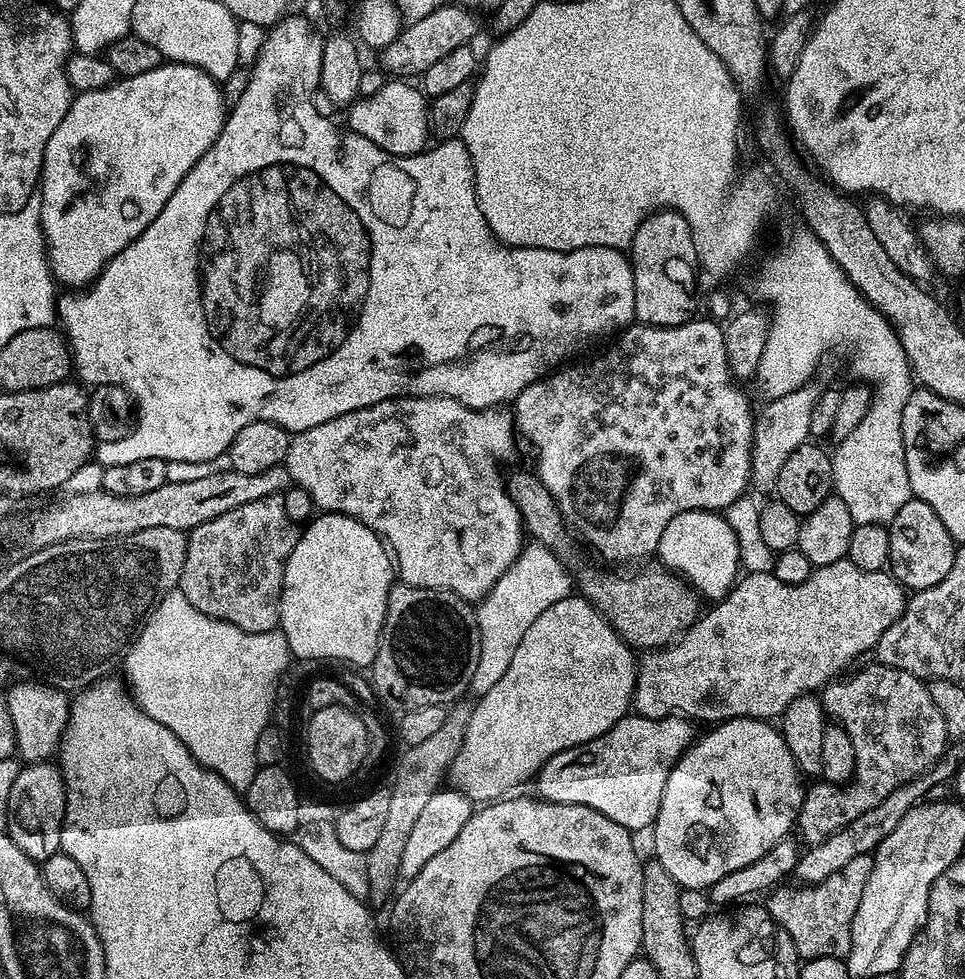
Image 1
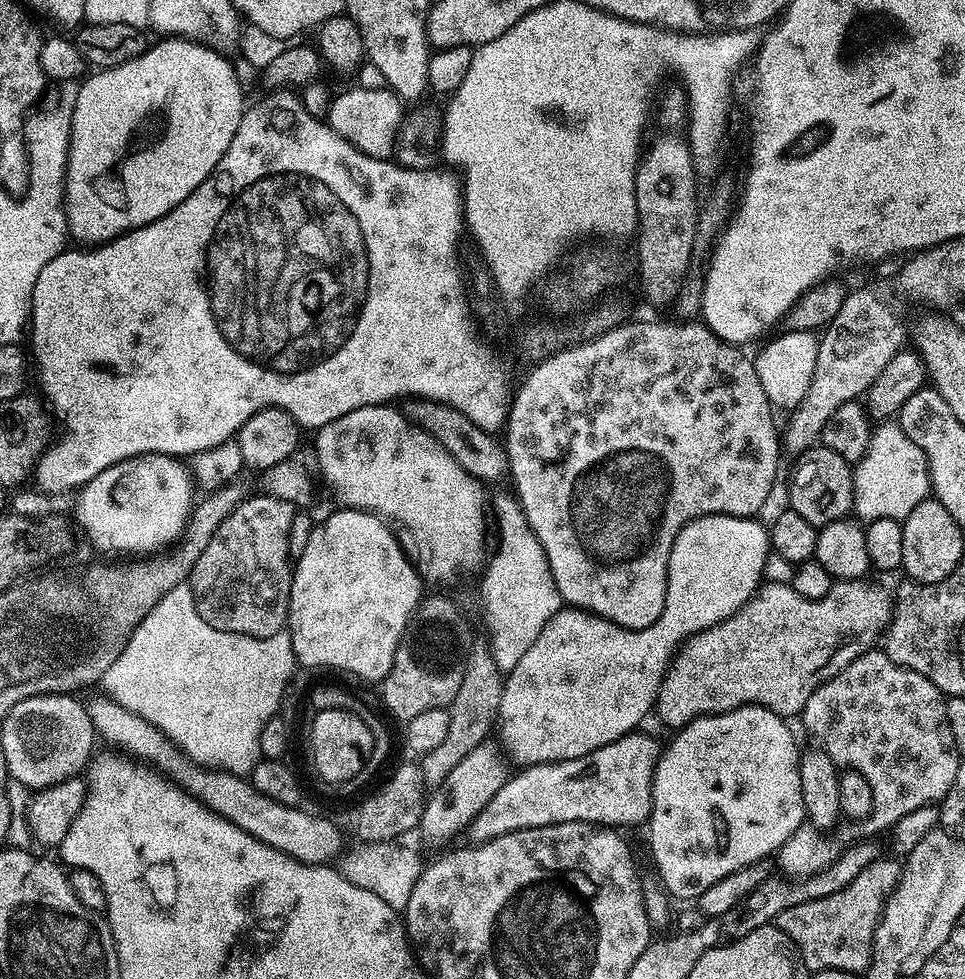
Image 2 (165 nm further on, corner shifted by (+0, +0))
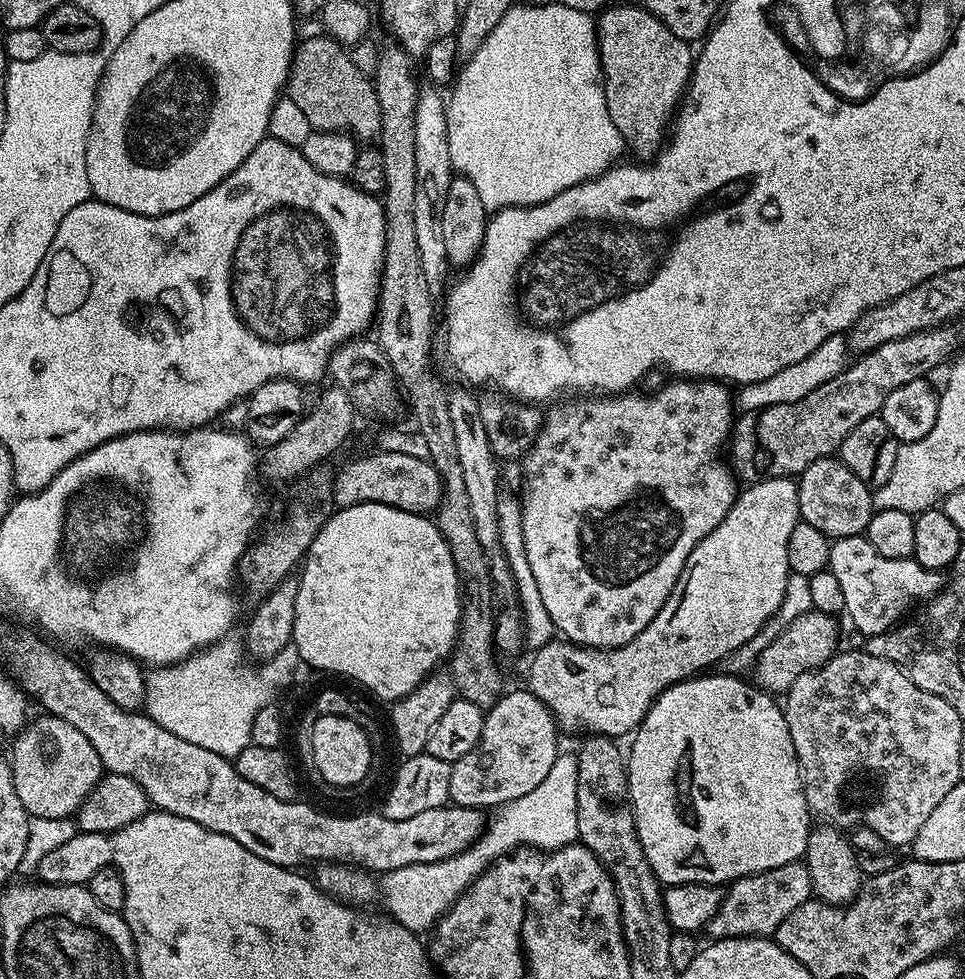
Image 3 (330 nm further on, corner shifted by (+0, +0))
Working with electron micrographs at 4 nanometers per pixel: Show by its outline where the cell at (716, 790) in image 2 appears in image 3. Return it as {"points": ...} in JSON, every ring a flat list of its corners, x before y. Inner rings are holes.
{"points":[[697,674,692,677,691,680,683,680,678,682,674,686,670,686,658,699,650,706,650,710,646,714,646,718,641,722,640,727,636,729,634,735,631,737,632,749,627,749,626,763,628,765,628,797,632,803,632,813,634,814,634,822,636,823,636,829,638,830,638,842,642,846,642,850,646,854,646,858,650,862,650,866,654,870,656,879,660,881,661,885,671,886,674,884,715,884,717,886,727,886,732,883,733,880,740,880,744,876,753,876,759,872,765,872,766,870,774,870,778,866,786,866,787,864,797,863,803,857,806,846,808,845,808,834,810,831,810,823,808,824,808,818,810,819,809,806,807,804,807,796,804,793,803,778,800,776,799,760,796,757,794,750,794,742,790,738,790,726,786,722,784,717,784,709,778,703,775,704,773,697,769,693,765,692,763,688,757,686,755,683,740,680,739,675,727,674,728,676,708,676,712,674]]}

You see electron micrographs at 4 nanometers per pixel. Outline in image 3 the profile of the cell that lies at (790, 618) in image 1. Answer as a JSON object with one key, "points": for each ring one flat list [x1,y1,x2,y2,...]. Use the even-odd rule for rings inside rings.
{"points":[[811,611,799,616,766,650,762,650,759,660,754,665,755,683,769,694,787,693,788,687,802,674,813,672,827,660,831,660,838,651,836,639,840,636,840,628,836,625,836,616,828,616,825,612]]}

